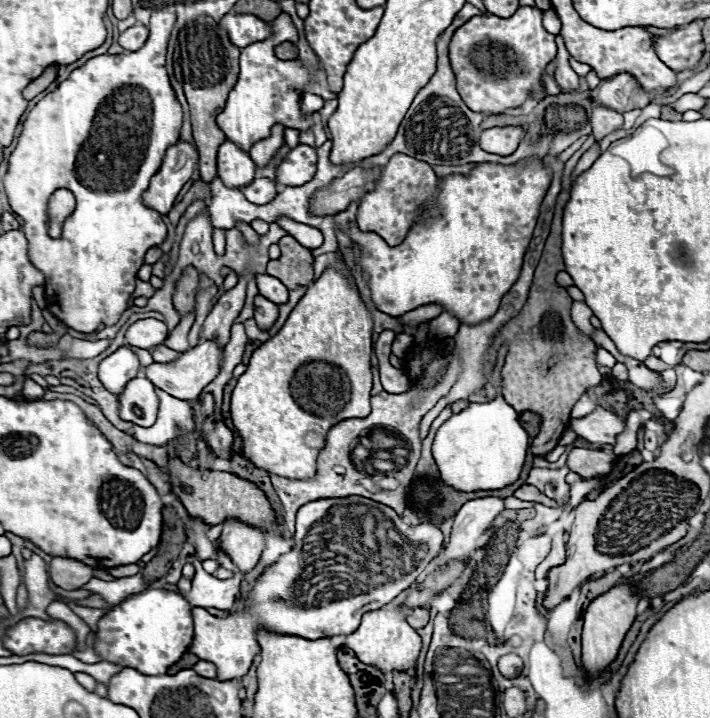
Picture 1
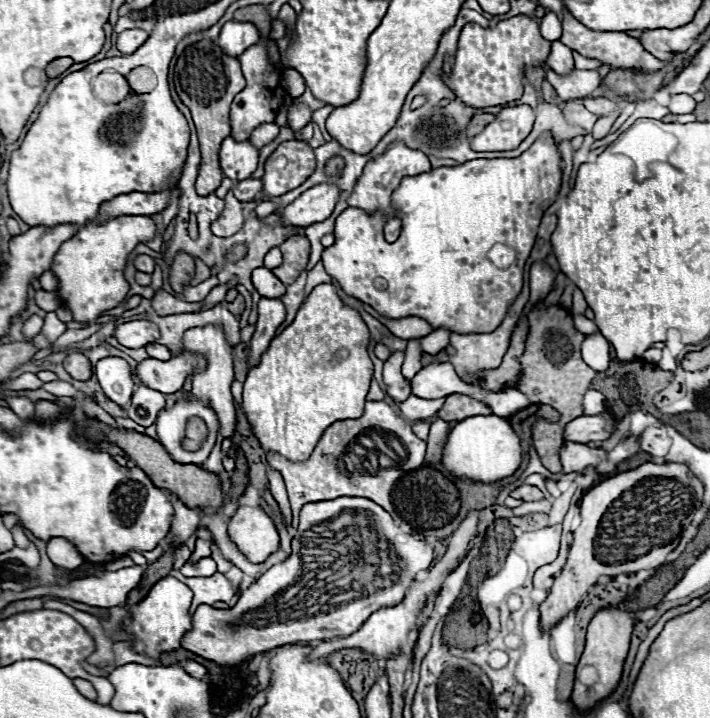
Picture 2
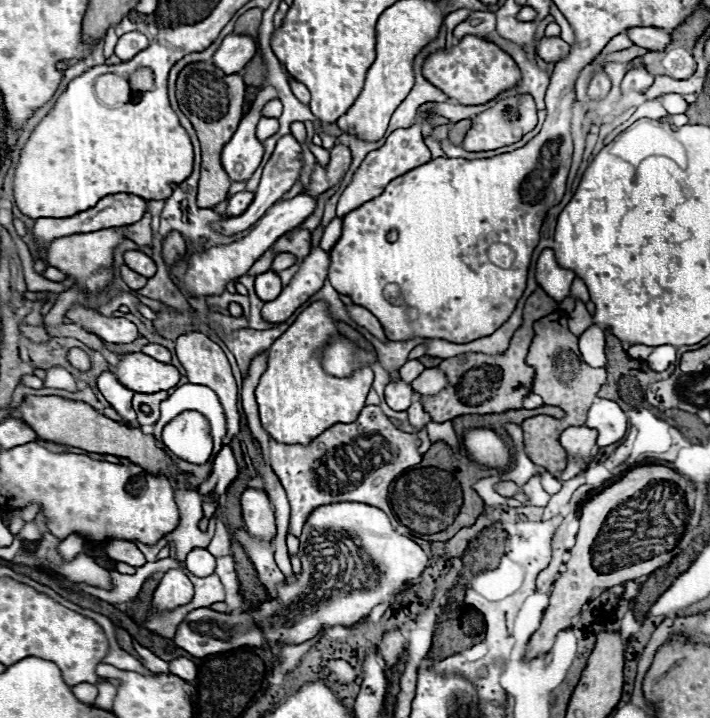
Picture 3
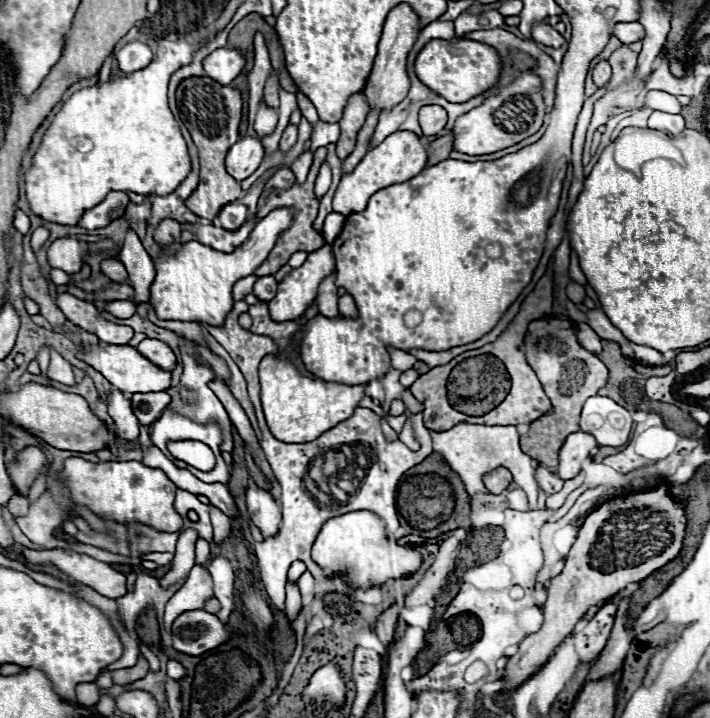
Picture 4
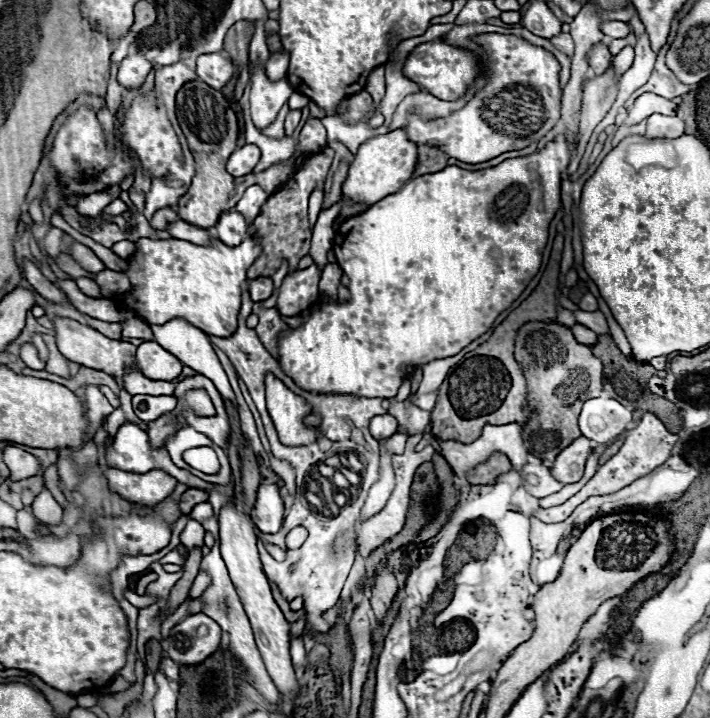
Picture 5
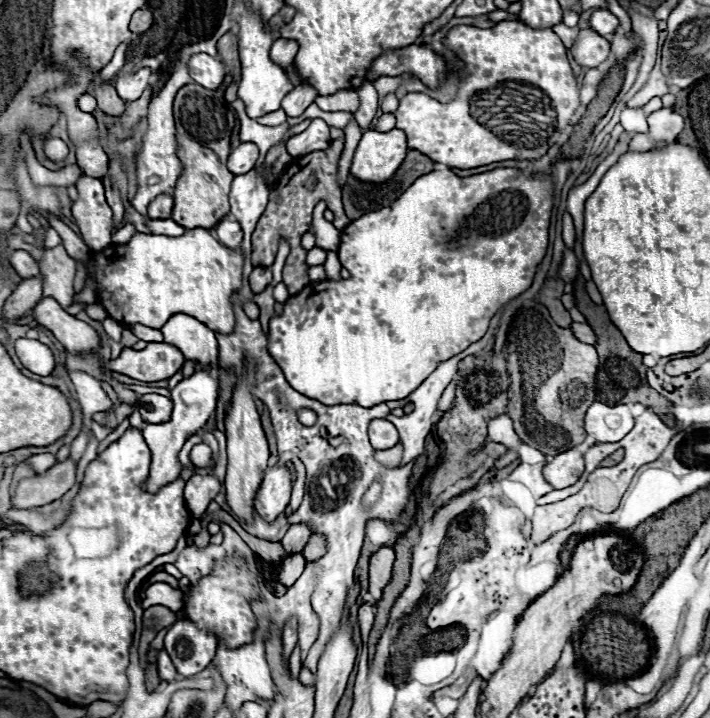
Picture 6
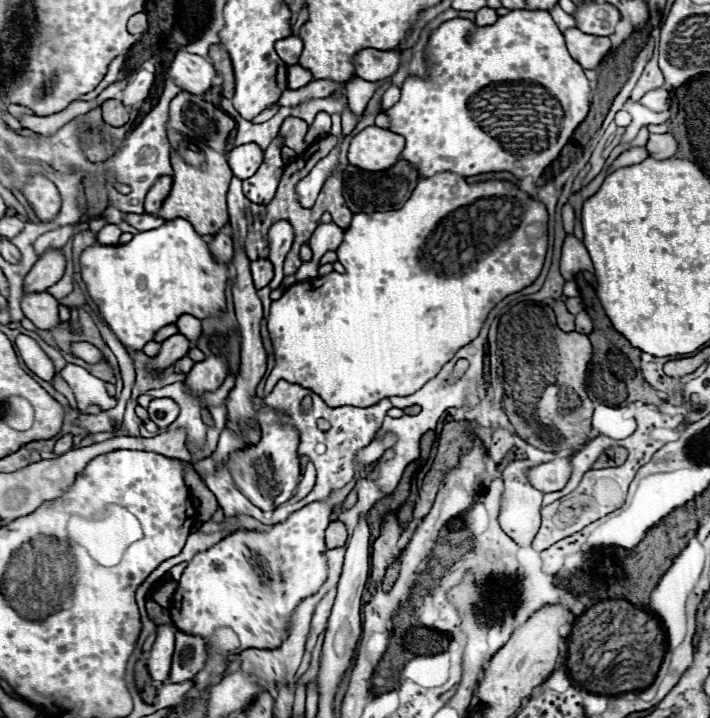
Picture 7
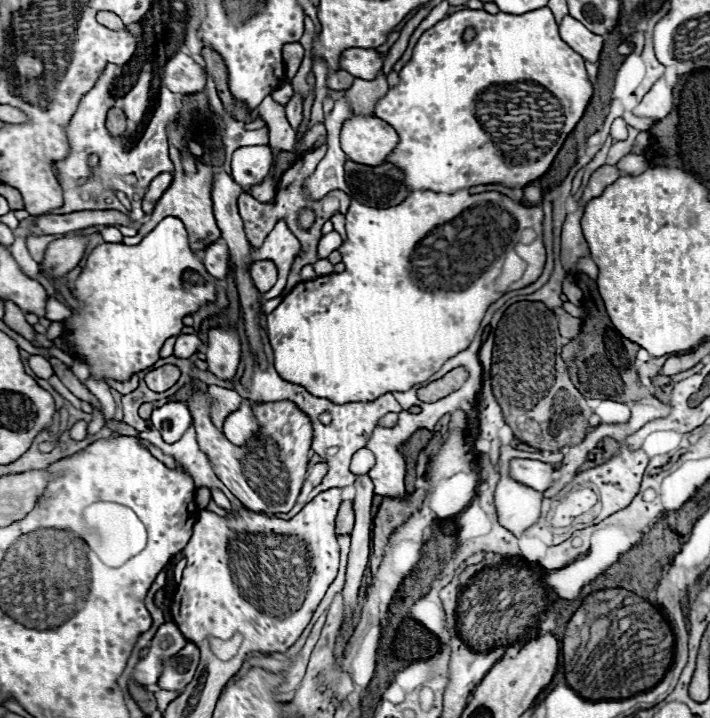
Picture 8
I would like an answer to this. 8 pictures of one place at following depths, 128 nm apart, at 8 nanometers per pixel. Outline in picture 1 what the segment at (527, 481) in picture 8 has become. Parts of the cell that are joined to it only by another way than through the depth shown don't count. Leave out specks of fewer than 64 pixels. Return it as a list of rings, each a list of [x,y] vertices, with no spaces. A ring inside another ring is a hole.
[[[596,408],[584,418],[572,418],[570,428],[592,444],[614,444],[616,436],[624,430],[624,420],[606,408]]]

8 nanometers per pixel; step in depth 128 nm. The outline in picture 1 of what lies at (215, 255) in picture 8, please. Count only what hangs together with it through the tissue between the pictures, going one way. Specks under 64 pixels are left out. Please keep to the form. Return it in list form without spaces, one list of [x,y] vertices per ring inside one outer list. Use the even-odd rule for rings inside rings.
[[[256,178],[248,186],[240,188],[240,192],[244,194],[246,200],[250,200],[254,204],[266,204],[268,200],[272,200],[278,194],[278,186],[270,178]]]

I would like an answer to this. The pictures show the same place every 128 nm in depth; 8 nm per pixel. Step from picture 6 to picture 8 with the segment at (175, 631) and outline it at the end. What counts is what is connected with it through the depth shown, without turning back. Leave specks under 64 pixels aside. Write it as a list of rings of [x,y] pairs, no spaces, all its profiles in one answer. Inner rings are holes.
[[[188,642],[186,648],[182,648],[172,660],[162,662],[162,676],[158,680],[158,686],[168,692],[182,692],[198,666],[198,648]]]

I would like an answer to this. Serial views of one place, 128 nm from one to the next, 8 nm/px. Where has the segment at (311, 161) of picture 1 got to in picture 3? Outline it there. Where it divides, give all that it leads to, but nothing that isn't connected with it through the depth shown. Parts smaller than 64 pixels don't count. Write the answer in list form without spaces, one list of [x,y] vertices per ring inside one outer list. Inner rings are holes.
[[[286,134],[286,136],[282,136],[282,138],[278,140],[276,150],[274,150],[270,162],[268,162],[266,168],[264,168],[262,180],[260,180],[260,184],[258,184],[258,190],[256,190],[254,200],[252,200],[252,204],[248,206],[248,210],[246,210],[242,216],[238,216],[238,218],[228,218],[228,220],[222,220],[220,224],[212,224],[212,230],[218,232],[218,234],[222,234],[222,236],[234,236],[234,234],[240,234],[240,232],[248,230],[254,222],[260,220],[260,216],[264,216],[264,212],[266,212],[272,204],[276,204],[276,202],[294,186],[294,182],[296,182],[298,176],[300,176],[300,168],[302,168],[302,162],[300,162],[300,144],[298,144],[298,140],[296,140],[292,134]]]

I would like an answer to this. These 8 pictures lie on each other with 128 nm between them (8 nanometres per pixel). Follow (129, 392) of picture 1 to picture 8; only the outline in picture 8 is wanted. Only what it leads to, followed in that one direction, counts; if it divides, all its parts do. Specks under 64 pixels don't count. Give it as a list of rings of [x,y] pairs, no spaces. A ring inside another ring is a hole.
[[[168,402],[152,412],[152,426],[162,432],[162,438],[168,444],[178,442],[192,424],[192,414],[182,402]]]

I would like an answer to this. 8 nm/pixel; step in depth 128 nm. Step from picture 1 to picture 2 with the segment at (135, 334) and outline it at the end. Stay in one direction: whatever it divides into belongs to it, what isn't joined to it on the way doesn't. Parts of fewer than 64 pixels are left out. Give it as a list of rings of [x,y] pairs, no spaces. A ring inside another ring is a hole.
[[[134,320],[134,322],[126,322],[126,324],[116,326],[112,336],[126,348],[142,348],[144,344],[156,342],[160,332],[158,332],[156,324],[152,324],[152,322]]]

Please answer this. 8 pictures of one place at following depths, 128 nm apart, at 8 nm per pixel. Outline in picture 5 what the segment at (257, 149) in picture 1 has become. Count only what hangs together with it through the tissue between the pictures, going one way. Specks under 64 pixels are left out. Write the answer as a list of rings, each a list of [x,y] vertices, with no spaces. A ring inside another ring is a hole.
[[[264,66],[250,68],[250,114],[252,122],[258,128],[264,128],[274,122],[278,110],[288,102],[292,94],[294,88],[286,78],[272,82],[266,76]]]

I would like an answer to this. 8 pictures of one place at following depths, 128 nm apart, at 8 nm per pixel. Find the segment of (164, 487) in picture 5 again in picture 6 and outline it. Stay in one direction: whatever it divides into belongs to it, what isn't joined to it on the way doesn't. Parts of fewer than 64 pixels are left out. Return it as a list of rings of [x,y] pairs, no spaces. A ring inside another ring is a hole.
[[[196,370],[194,374],[190,374],[188,378],[180,380],[174,388],[172,388],[172,402],[174,402],[174,410],[168,422],[162,424],[148,424],[142,434],[146,438],[146,444],[152,450],[152,468],[150,468],[150,478],[146,482],[146,490],[148,492],[156,492],[160,486],[176,480],[182,472],[182,464],[178,460],[178,452],[182,450],[184,442],[188,440],[190,434],[198,432],[206,420],[210,418],[210,414],[216,410],[216,398],[218,398],[218,380],[210,376],[208,370]]]

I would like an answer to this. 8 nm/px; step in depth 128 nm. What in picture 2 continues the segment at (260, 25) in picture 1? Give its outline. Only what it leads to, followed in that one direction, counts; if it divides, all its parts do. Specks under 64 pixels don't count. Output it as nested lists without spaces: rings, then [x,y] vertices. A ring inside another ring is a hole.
[[[232,20],[232,22],[224,24],[220,38],[218,38],[218,46],[224,54],[228,54],[232,58],[240,58],[242,52],[248,50],[250,46],[254,46],[258,40],[260,40],[260,34],[254,24]]]

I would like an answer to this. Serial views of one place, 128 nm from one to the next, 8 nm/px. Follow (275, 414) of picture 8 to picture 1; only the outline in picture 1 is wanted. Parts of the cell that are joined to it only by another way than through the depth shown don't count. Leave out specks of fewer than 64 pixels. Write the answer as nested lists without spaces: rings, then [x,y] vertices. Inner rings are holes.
[[[228,518],[222,524],[222,548],[242,572],[252,570],[264,550],[266,532],[236,518]]]

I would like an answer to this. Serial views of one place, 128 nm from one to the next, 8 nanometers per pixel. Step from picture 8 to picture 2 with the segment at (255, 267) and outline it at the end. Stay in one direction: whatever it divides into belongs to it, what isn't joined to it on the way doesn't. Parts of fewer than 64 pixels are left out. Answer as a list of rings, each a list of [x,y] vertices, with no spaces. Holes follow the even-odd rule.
[[[264,266],[252,272],[252,284],[264,298],[280,298],[286,292],[286,286],[272,274],[272,270]]]

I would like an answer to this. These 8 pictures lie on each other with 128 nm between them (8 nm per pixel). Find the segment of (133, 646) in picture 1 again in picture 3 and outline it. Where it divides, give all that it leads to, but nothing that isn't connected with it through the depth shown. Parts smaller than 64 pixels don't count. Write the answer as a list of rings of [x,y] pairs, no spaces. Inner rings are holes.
[[[176,566],[172,570],[168,570],[156,592],[154,592],[154,600],[152,600],[152,612],[160,612],[164,608],[176,608],[176,604],[186,604],[188,600],[192,600],[192,582],[186,576],[184,566]]]

